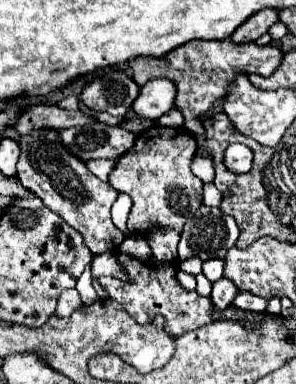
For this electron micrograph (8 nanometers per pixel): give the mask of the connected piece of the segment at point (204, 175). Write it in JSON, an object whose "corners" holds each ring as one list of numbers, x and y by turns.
{"corners":[[209,153,195,155,195,159,191,161,191,171,193,171,203,183,211,183,213,177,215,177,215,171,213,171,213,157,211,157]]}

